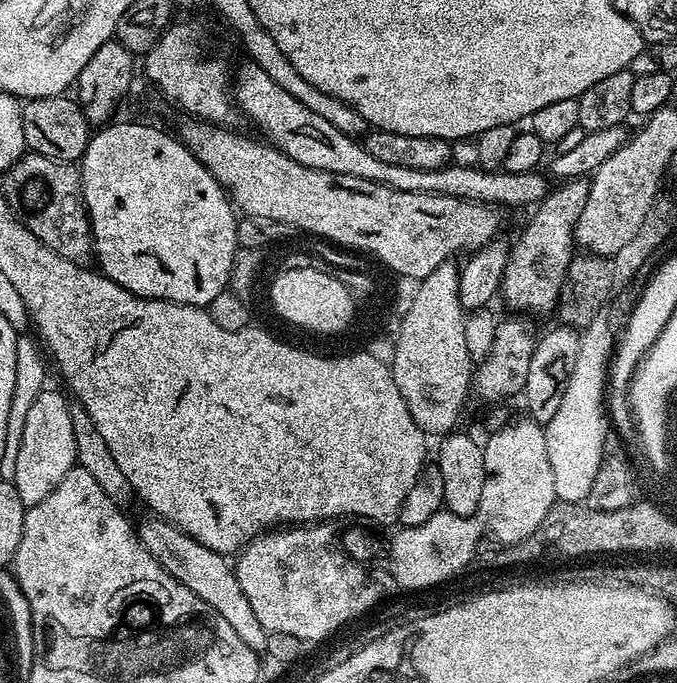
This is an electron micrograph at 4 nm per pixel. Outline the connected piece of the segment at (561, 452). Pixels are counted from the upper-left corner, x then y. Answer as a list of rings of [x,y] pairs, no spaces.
[[[604,340],[583,341],[580,361],[574,374],[570,374],[558,414],[554,414],[550,430],[544,434],[546,450],[552,456],[556,494],[566,503],[587,501],[604,457],[603,448],[610,439],[610,421],[602,414],[602,385],[607,381],[613,355],[610,344]]]

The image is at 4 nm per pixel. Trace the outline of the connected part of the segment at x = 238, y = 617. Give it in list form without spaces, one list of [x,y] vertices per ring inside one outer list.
[[[155,514],[146,515],[144,521],[138,524],[138,535],[142,546],[165,570],[182,586],[194,590],[206,606],[210,606],[226,622],[230,622],[230,627],[238,633],[238,638],[250,646],[257,654],[263,653],[267,646],[269,632],[258,622],[258,614],[254,614],[254,609],[250,606],[250,601],[246,599],[246,594],[242,594],[242,586],[238,586],[235,567],[230,563],[229,557],[223,552],[215,552],[202,542],[190,538],[190,534],[183,532],[178,526],[174,526],[169,520],[164,520]]]

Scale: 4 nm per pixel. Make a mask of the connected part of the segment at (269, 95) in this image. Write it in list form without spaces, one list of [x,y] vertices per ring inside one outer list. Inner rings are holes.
[[[248,58],[244,62],[245,64],[237,72],[235,69],[234,72],[235,107],[243,115],[245,112],[260,127],[261,134],[259,133],[259,135],[267,143],[302,166],[310,166],[314,170],[322,170],[323,172],[346,174],[363,180],[373,180],[376,184],[394,185],[395,188],[404,193],[440,193],[446,194],[448,197],[458,197],[460,200],[479,201],[481,204],[490,204],[496,208],[528,206],[530,204],[534,206],[543,201],[550,191],[550,183],[548,184],[547,180],[541,175],[543,173],[539,171],[514,174],[503,170],[483,170],[479,167],[458,167],[453,164],[438,170],[426,171],[407,169],[406,166],[382,162],[379,158],[374,158],[374,154],[370,154],[370,150],[366,150],[359,139],[347,136],[342,130],[338,130],[333,123],[326,122],[326,119],[322,118],[321,115],[314,114],[309,106],[302,106],[302,103],[298,102],[298,99],[294,98],[289,91],[282,90],[282,87],[278,86],[278,83],[274,82],[270,75],[266,74],[262,67],[256,64],[255,60]]]

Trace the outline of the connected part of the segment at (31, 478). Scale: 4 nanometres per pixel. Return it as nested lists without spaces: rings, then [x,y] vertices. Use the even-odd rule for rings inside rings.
[[[51,388],[41,391],[26,414],[22,440],[19,442],[15,478],[13,484],[18,490],[26,508],[37,505],[50,494],[58,482],[75,467],[77,446],[74,439],[73,418],[69,412],[69,399]]]

